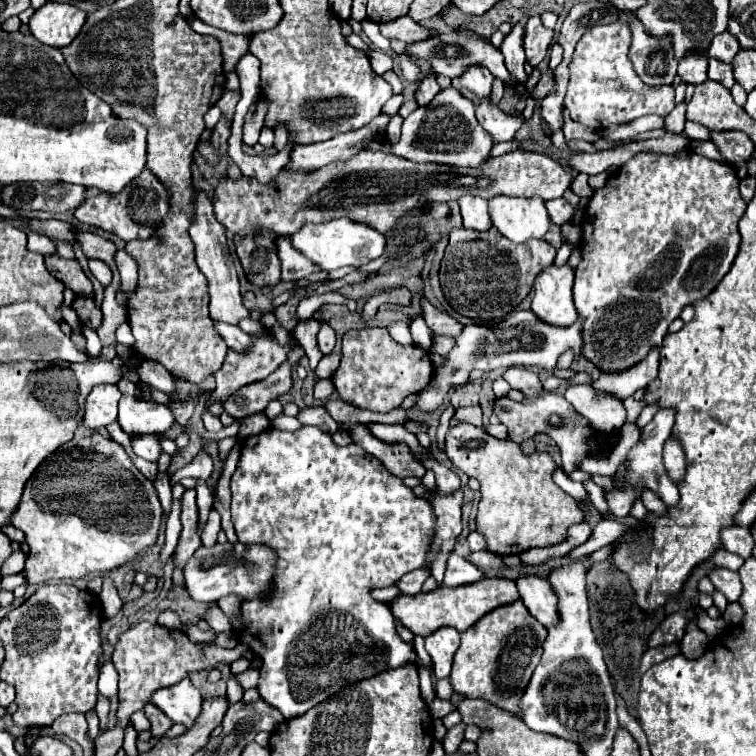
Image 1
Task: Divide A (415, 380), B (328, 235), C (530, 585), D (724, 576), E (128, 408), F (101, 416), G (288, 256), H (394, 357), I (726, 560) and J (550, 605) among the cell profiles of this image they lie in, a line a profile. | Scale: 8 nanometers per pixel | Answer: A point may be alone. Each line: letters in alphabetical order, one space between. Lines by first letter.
A H
B
C J
D
E
F
G
I

